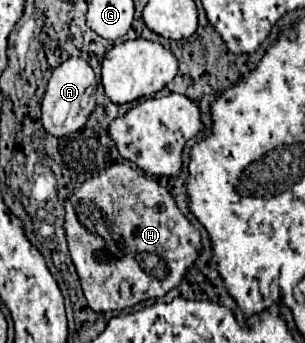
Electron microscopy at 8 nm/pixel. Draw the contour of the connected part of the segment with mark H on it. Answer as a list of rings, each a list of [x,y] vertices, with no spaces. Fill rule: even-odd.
[[[113,164],[81,184],[65,204],[65,232],[85,298],[95,312],[163,298],[183,282],[201,250],[201,232],[179,210],[169,190],[125,164]]]

